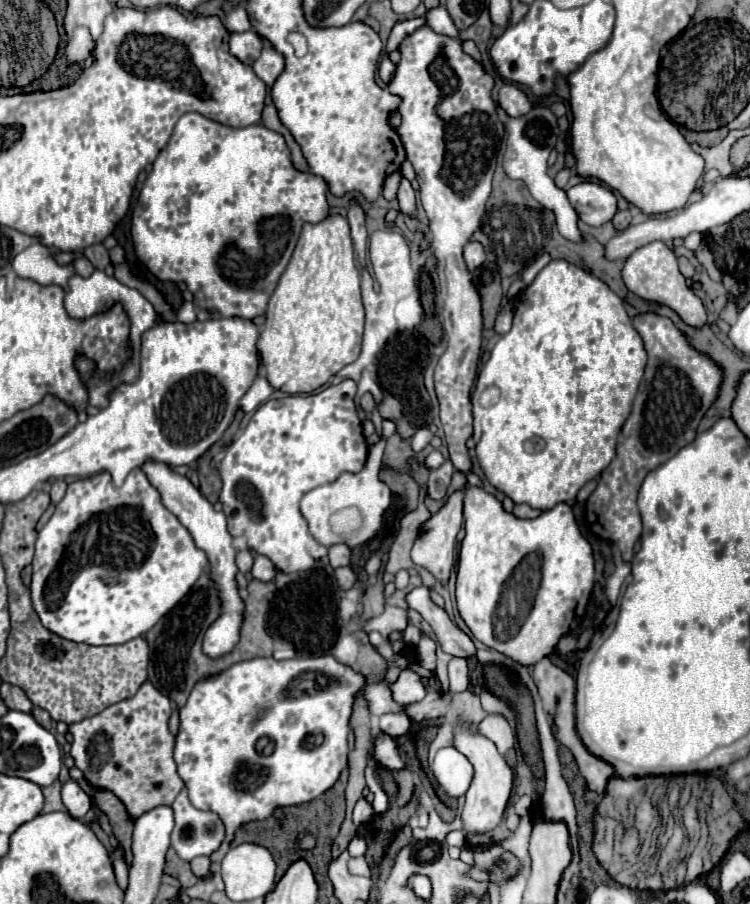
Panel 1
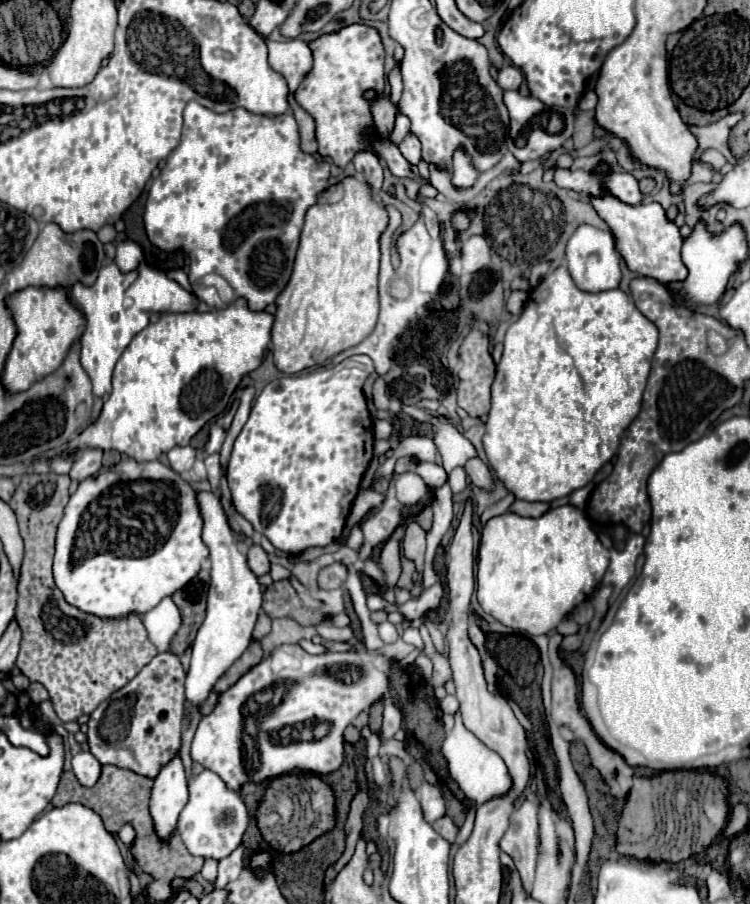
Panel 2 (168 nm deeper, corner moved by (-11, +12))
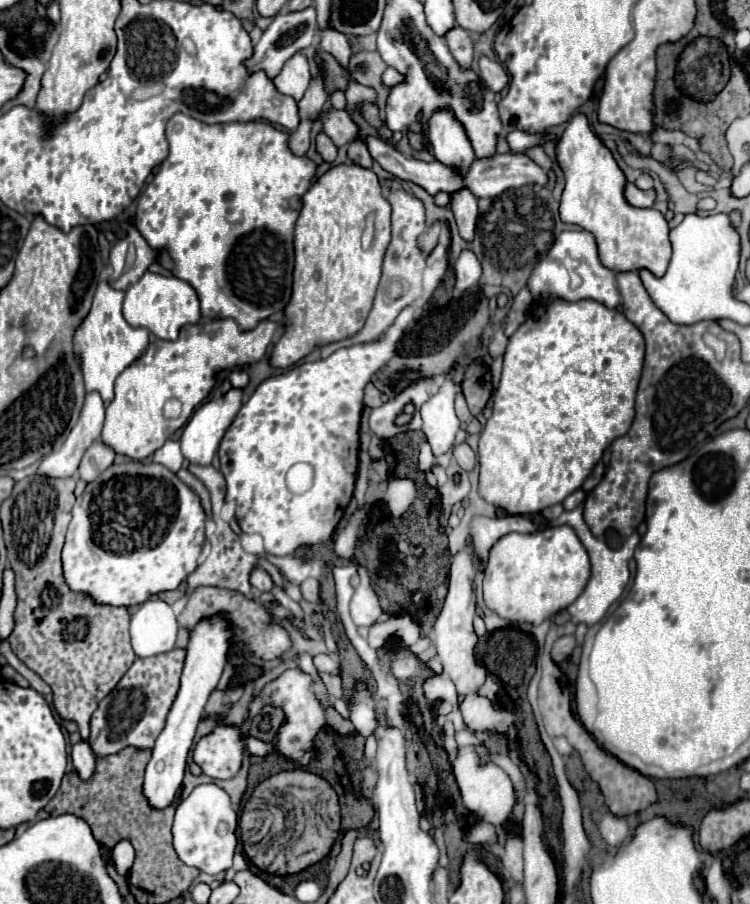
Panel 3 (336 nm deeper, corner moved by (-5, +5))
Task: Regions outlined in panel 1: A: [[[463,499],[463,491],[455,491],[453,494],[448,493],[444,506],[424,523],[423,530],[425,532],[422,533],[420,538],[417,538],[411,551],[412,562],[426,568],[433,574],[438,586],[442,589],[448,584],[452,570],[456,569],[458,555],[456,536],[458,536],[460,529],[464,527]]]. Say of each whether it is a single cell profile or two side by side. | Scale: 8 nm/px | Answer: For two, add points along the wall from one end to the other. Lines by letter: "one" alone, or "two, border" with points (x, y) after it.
A: one

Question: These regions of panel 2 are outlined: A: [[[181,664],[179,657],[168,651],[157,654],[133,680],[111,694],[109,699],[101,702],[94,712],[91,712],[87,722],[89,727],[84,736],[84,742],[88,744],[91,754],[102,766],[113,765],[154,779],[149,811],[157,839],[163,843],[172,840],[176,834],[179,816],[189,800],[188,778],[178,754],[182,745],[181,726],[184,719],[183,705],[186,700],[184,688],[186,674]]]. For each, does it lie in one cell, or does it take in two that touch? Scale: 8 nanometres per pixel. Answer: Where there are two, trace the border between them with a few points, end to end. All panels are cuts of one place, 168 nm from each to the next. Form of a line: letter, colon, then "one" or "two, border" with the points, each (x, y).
A: two, border (178, 754), (158, 772), (156, 779)

